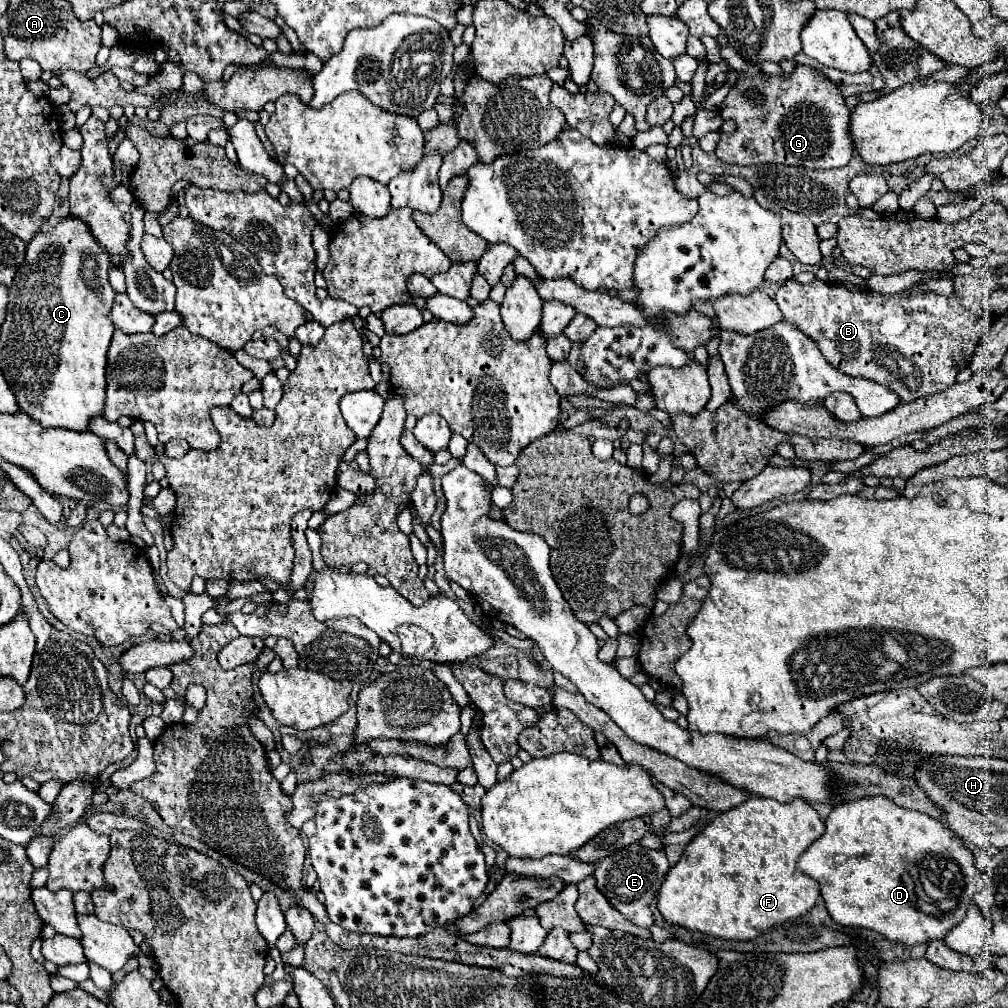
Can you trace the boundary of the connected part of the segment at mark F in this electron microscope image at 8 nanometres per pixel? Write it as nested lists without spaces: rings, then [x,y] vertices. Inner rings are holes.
[[[751,796],[743,804],[717,814],[687,844],[681,860],[669,868],[665,876],[659,890],[657,910],[667,924],[681,926],[689,932],[739,942],[753,940],[757,934],[765,934],[785,920],[799,918],[815,906],[819,898],[819,884],[797,870],[797,858],[823,832],[825,824],[819,820],[819,814],[811,804],[803,804],[803,800],[797,800],[795,804],[779,804],[771,798]]]

